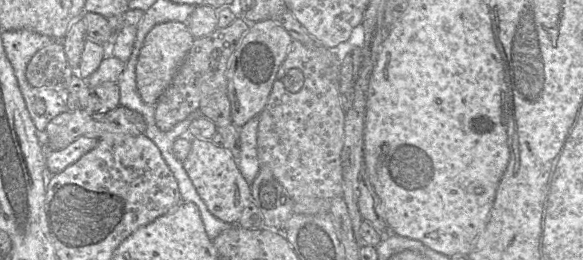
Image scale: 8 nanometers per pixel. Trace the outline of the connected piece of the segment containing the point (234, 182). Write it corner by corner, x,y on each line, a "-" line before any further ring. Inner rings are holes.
192,138
191,143
190,153
182,165
197,193
213,216
225,223
238,224
243,209
252,200
252,194
237,161
229,150
222,145
215,145
211,140

